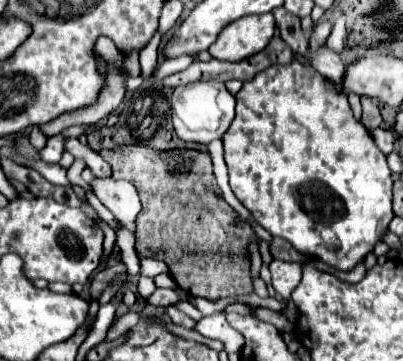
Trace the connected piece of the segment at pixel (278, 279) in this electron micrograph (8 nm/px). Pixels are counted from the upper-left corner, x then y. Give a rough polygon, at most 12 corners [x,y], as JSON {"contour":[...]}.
{"contour":[[271,262],[275,292],[285,300],[301,282],[299,262]]}

